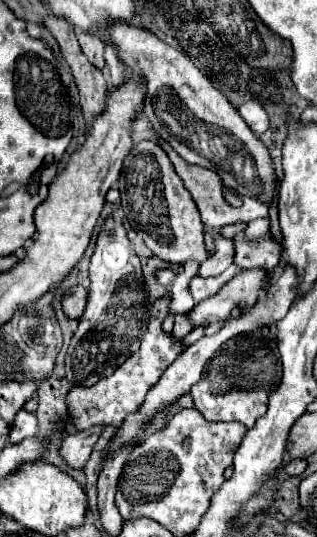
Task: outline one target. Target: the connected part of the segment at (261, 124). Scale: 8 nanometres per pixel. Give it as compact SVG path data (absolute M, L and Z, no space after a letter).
M249 101L249 103L243 103L237 107L239 115L245 119L245 123L251 127L251 131L255 135L261 135L267 131L269 127L269 119L267 119L267 113L265 109L257 103L257 101Z

